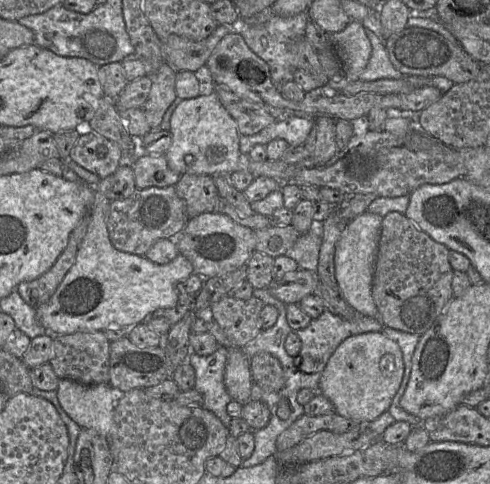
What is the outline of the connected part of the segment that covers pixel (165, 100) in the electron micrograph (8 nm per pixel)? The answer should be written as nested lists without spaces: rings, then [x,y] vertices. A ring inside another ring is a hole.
[[[163,63],[155,74],[148,74],[148,76],[152,78],[152,88],[141,109],[151,128],[157,129],[166,110],[177,98],[175,90],[176,72],[166,63]]]

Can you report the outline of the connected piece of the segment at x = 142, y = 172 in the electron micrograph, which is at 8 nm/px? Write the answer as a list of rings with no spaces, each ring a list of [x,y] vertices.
[[[147,155],[137,158],[133,164],[137,189],[175,186],[181,174],[170,169],[166,155]]]

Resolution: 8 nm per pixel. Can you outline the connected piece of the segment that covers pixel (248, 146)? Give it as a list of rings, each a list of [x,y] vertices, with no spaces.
[[[291,117],[281,121],[275,121],[262,131],[254,135],[241,135],[239,139],[240,151],[248,154],[257,144],[267,145],[274,139],[286,140],[290,147],[305,144],[315,119]]]

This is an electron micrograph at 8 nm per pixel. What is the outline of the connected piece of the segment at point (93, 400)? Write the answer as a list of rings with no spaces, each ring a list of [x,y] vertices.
[[[60,379],[56,390],[60,406],[82,429],[92,429],[106,438],[110,446],[116,393],[108,384],[84,385]]]

